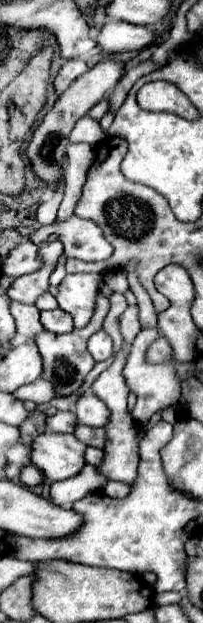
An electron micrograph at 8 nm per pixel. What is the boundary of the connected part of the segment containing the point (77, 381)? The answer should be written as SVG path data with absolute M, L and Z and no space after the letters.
M100 295L98 301L96 301L96 313L92 317L90 325L86 325L84 329L74 329L74 331L64 333L64 335L56 335L56 333L48 333L48 331L40 331L40 335L36 335L34 343L38 345L40 355L42 355L42 363L44 363L42 377L54 385L58 397L64 397L72 391L78 391L80 385L84 383L84 377L94 367L94 359L92 359L90 351L86 349L86 341L90 339L90 335L96 329L102 327L102 321L108 315L108 309L110 309L110 299L106 295Z

